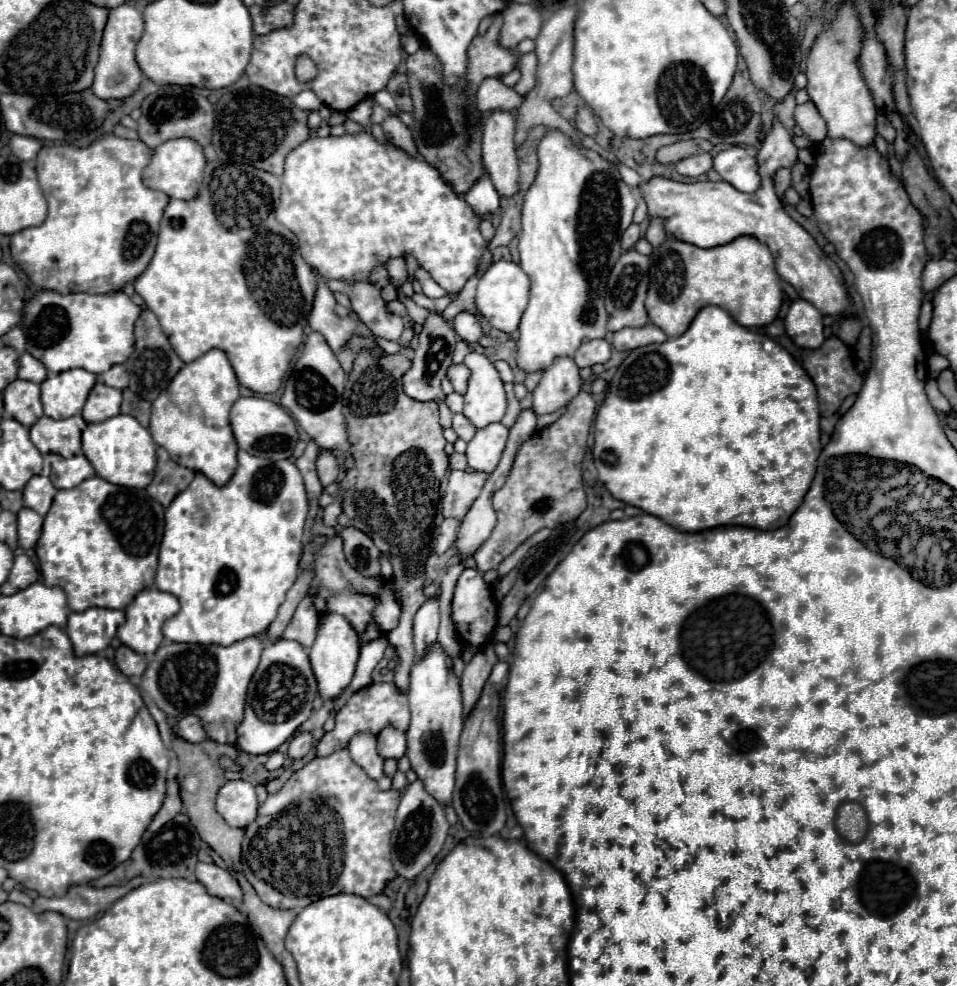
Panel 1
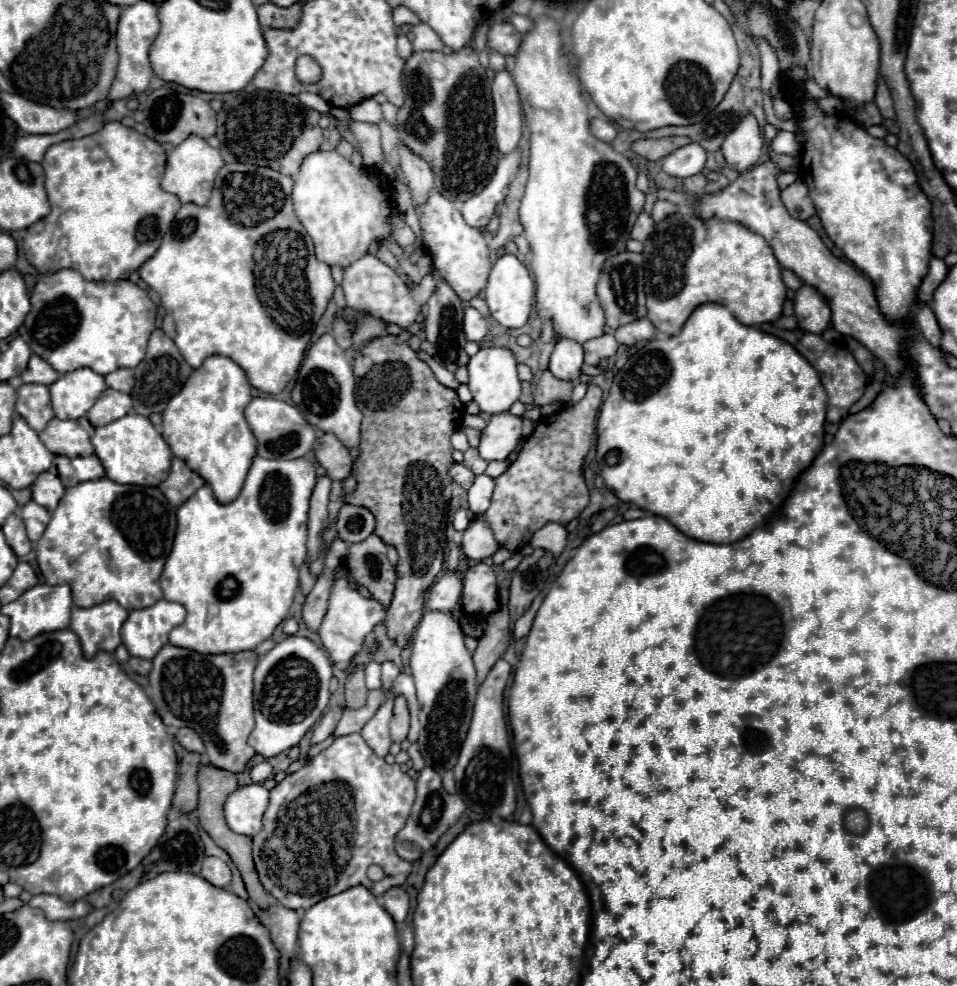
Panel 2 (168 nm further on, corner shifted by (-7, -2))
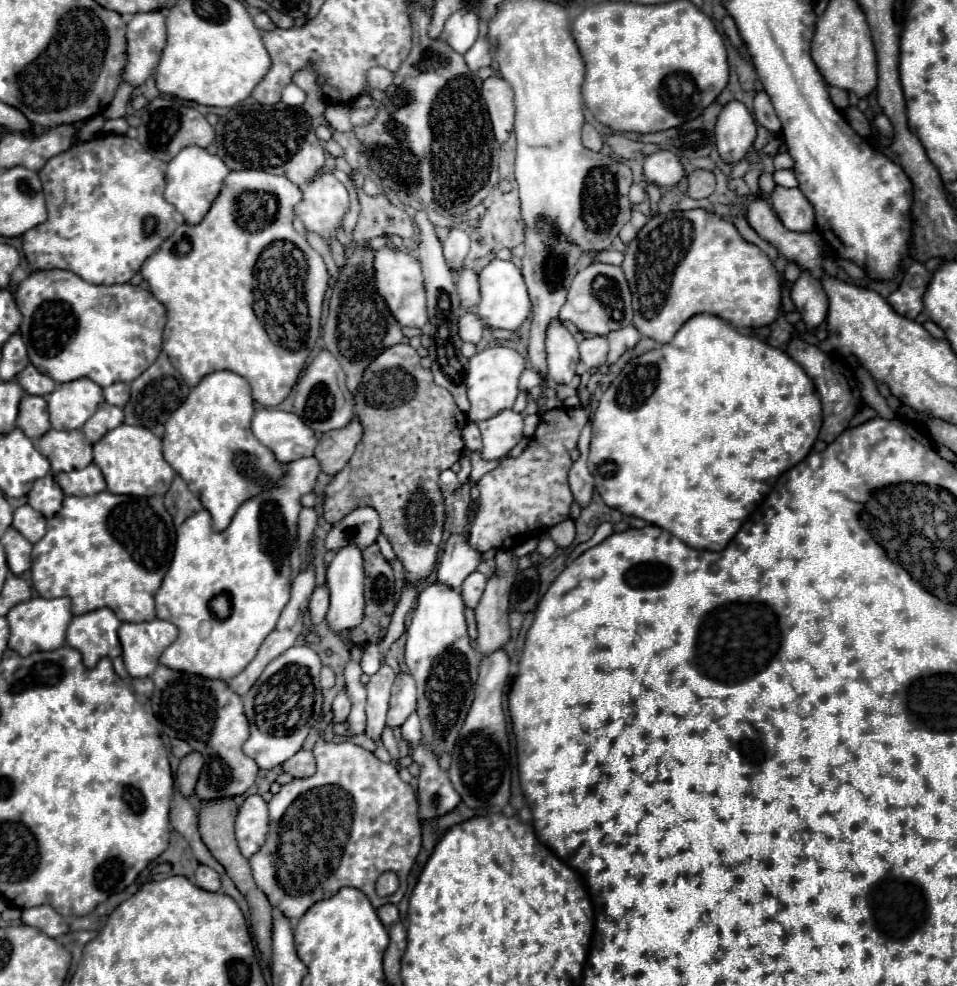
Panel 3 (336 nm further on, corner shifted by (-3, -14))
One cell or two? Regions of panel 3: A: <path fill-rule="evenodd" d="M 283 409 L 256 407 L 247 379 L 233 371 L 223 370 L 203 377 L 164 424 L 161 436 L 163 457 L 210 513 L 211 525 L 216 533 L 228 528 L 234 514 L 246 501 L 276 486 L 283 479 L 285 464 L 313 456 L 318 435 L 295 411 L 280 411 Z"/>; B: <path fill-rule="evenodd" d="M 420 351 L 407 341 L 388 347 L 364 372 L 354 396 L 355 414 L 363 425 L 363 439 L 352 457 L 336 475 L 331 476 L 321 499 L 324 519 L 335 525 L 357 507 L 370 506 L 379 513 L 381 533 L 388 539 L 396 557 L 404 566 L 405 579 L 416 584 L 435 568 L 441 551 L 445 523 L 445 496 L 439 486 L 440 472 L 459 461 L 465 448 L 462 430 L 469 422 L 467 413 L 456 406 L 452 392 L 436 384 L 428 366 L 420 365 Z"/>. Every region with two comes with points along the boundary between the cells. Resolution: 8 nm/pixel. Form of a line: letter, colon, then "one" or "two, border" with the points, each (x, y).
A: two, border (256, 407), (250, 421), (251, 432), (281, 462), (285, 463)
B: one

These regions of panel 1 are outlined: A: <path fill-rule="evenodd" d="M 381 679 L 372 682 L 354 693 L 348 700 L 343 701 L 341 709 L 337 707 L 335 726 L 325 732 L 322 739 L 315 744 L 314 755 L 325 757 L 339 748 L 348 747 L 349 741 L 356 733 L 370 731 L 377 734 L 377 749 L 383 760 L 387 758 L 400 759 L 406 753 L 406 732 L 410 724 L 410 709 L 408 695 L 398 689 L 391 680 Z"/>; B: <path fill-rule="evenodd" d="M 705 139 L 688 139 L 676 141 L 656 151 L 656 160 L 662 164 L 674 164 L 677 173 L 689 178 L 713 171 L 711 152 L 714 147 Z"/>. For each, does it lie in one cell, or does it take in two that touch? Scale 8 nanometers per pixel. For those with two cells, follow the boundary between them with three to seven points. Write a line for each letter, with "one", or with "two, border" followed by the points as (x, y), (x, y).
A: two, border (405, 732), (391, 724), (387, 724), (378, 734)
B: two, border (708, 152), (695, 152), (673, 163)

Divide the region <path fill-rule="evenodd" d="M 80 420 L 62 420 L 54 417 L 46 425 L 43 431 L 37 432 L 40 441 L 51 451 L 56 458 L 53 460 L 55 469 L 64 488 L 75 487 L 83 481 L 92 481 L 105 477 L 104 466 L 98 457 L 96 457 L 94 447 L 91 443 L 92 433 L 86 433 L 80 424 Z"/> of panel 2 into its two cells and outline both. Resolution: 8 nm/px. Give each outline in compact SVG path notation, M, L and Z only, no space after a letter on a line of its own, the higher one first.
M54 417L49 421L43 431L37 432L37 435L48 451L51 451L56 457L65 456L74 459L75 457L90 456L95 454L94 447L91 443L92 433L90 433L90 431L86 433L86 431L80 427L81 423L82 421L80 420L62 420Z
M96 454L86 457L70 459L65 456L57 456L53 460L55 469L64 488L75 487L83 481L92 481L105 477L104 466Z

